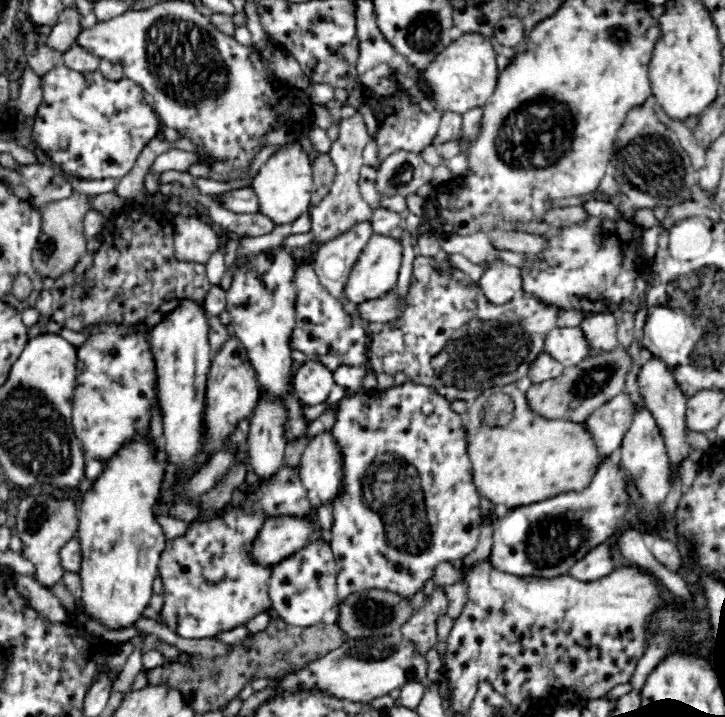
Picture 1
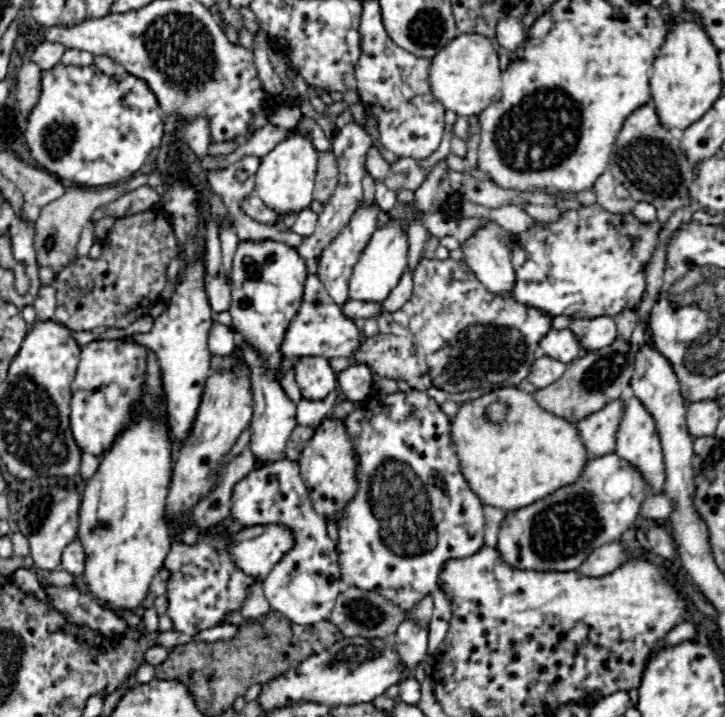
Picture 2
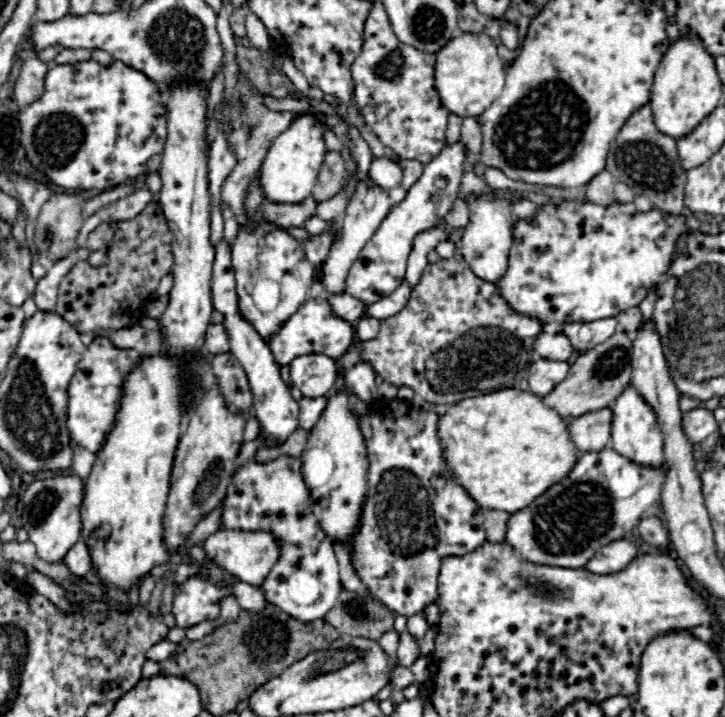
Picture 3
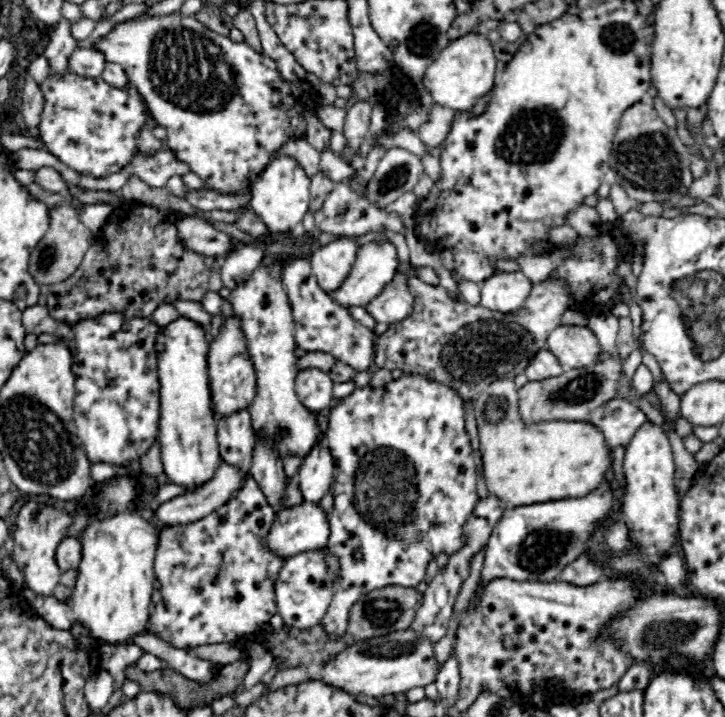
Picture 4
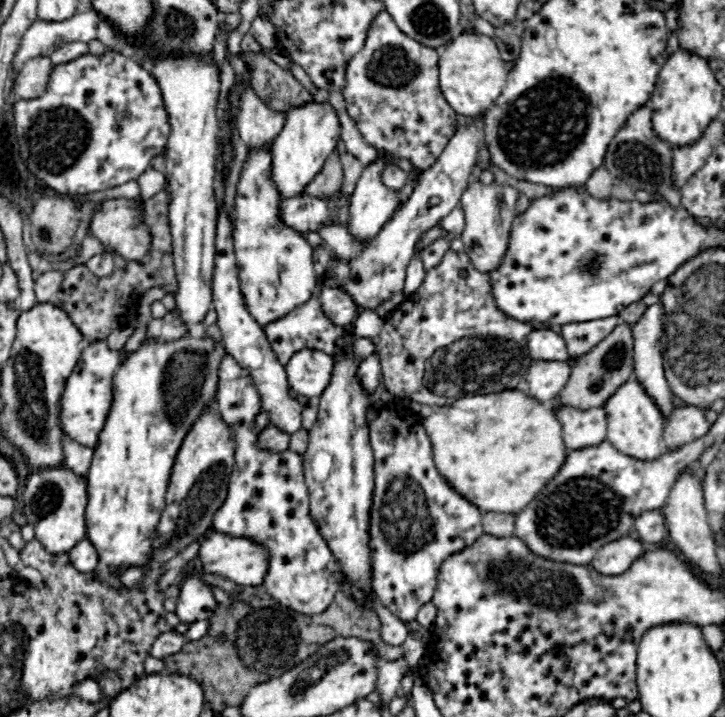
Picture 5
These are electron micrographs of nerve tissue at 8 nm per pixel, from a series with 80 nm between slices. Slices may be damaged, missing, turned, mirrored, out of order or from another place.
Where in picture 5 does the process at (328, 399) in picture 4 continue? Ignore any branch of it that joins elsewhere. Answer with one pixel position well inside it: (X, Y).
(310, 372)

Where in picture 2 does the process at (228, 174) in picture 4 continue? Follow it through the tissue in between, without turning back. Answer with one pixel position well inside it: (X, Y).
(175, 46)

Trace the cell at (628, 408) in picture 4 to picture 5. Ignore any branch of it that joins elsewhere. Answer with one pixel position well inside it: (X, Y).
(582, 429)

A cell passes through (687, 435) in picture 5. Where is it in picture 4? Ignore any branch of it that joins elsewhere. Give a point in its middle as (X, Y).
(709, 403)

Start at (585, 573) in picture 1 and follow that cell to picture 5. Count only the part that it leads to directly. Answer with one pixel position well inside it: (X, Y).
(616, 558)

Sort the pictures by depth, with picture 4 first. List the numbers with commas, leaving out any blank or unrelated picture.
4, 1, 2, 3, 5

